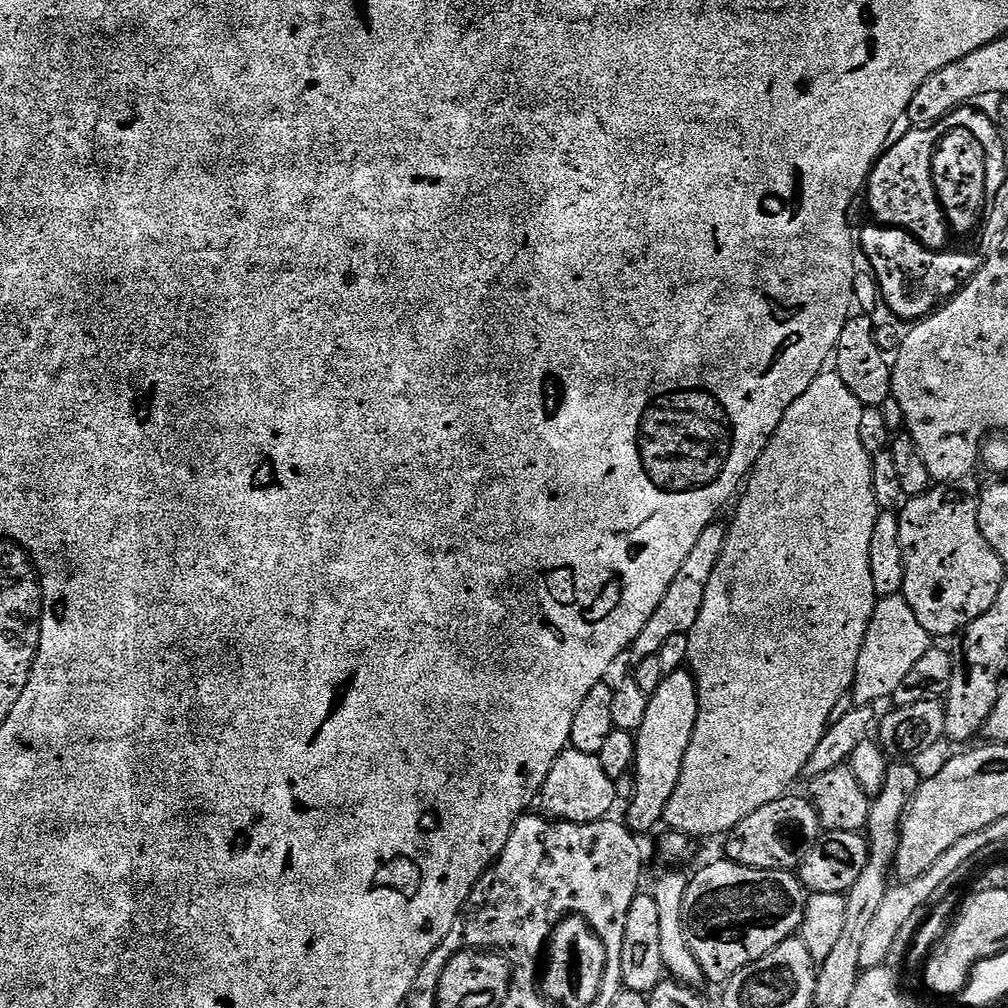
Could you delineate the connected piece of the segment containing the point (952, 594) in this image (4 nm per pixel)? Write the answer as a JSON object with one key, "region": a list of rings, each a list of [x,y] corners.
{"region":[[[937,490],[913,496],[899,509],[900,545],[906,566],[904,601],[914,610],[929,637],[952,636],[968,627],[980,615],[986,614],[998,597],[999,588],[1006,579],[1006,566],[988,545],[980,529],[980,517],[975,503],[955,504]]]}

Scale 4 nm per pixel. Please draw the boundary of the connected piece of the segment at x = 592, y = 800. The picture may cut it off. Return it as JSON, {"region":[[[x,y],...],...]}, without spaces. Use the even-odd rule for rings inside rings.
{"region":[[[569,746],[561,752],[550,774],[545,778],[538,804],[545,808],[543,811],[553,821],[569,820],[572,824],[589,824],[605,819],[611,813],[608,811],[618,804],[616,781],[609,778],[606,770],[602,770],[599,756],[582,754],[577,748]]]}

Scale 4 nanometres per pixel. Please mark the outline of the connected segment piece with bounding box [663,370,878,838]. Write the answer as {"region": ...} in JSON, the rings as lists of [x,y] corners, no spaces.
{"region":[[[835,370],[821,372],[810,390],[806,390],[806,394],[802,394],[802,398],[798,398],[794,406],[790,406],[790,410],[786,410],[778,430],[760,455],[760,460],[752,469],[750,479],[739,497],[740,509],[732,524],[730,523],[724,549],[706,586],[706,598],[702,602],[698,622],[694,622],[687,633],[687,663],[695,675],[696,688],[700,691],[700,713],[692,741],[686,750],[680,781],[664,811],[663,823],[689,838],[716,836],[719,832],[727,834],[750,814],[754,814],[754,810],[785,795],[791,789],[788,787],[796,779],[801,779],[810,754],[814,754],[818,742],[822,742],[830,727],[832,711],[839,706],[844,695],[849,695],[851,686],[856,681],[858,654],[862,650],[862,642],[866,638],[866,630],[870,626],[870,618],[878,599],[874,590],[874,578],[870,574],[870,542],[874,538],[878,509],[872,485],[872,456],[865,450],[860,437],[864,409],[865,405],[854,398],[846,382],[842,382]]]}

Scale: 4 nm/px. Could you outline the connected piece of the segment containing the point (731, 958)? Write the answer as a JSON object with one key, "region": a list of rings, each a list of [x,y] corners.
{"region":[[[721,858],[717,864],[708,864],[688,881],[684,900],[683,925],[689,946],[701,964],[705,981],[727,985],[734,974],[758,962],[782,942],[793,939],[804,927],[804,911],[808,896],[792,870],[762,870],[734,864]]]}

